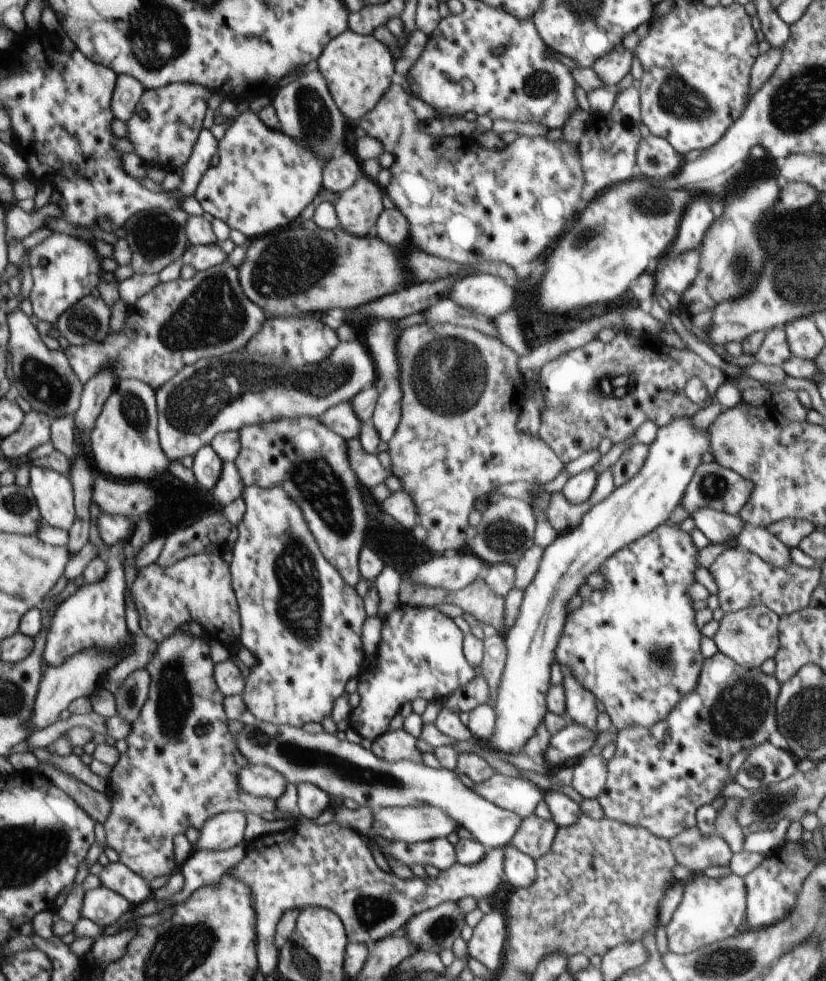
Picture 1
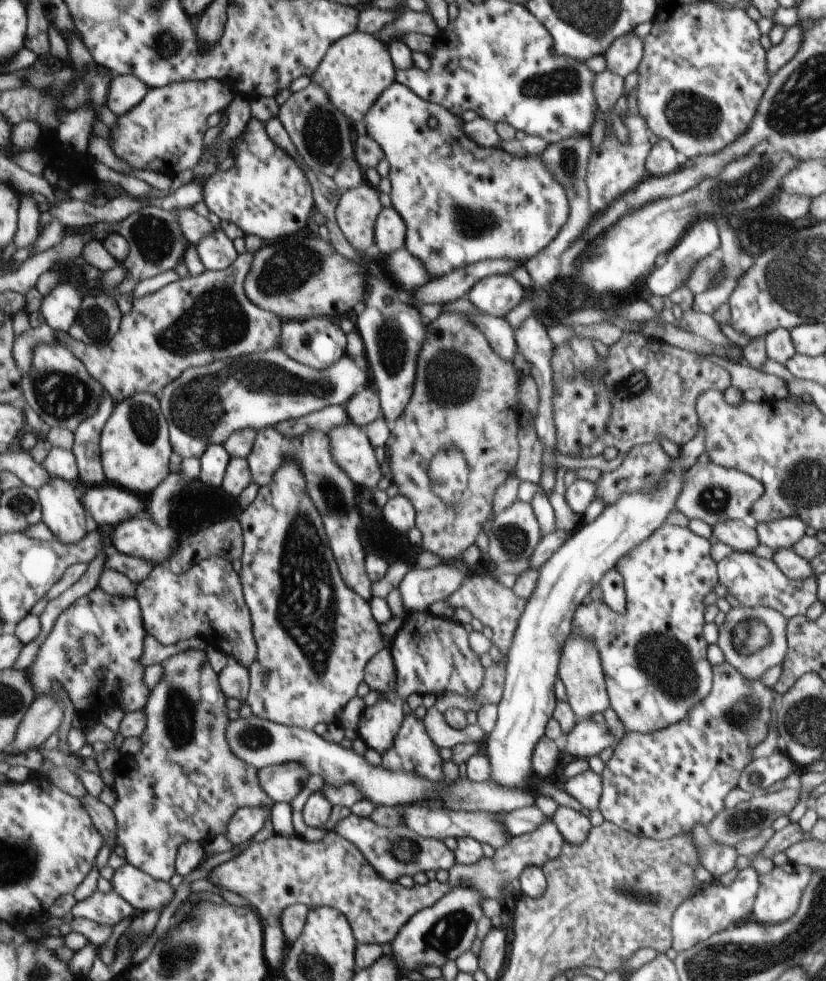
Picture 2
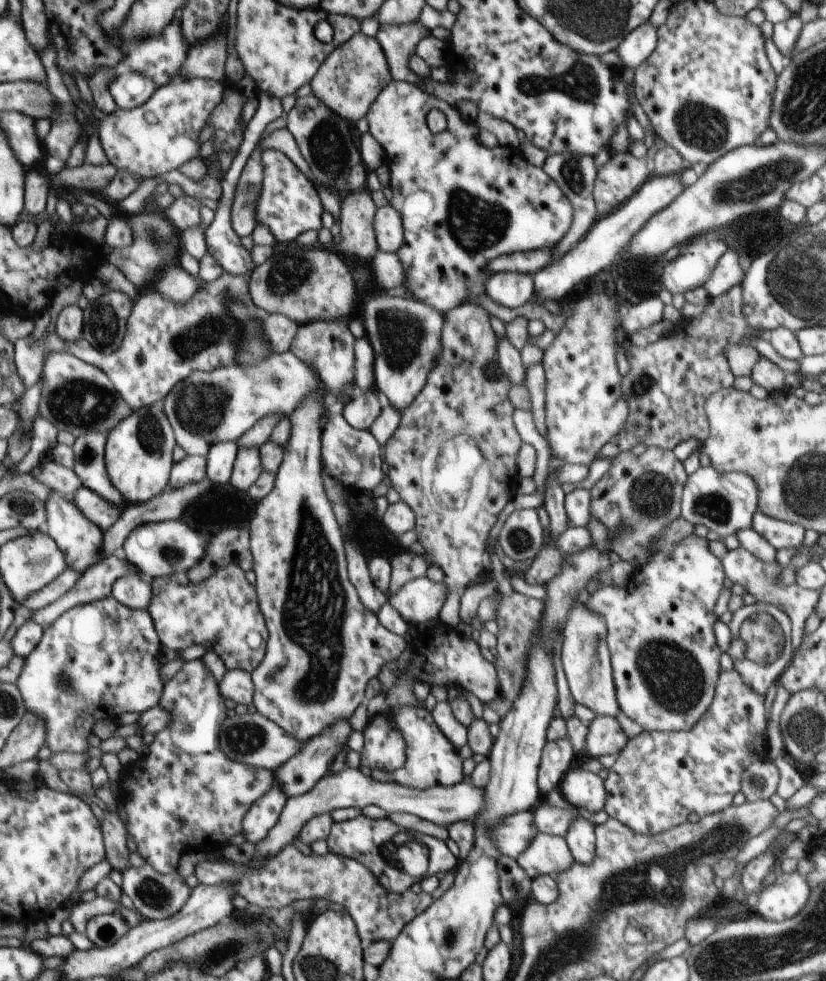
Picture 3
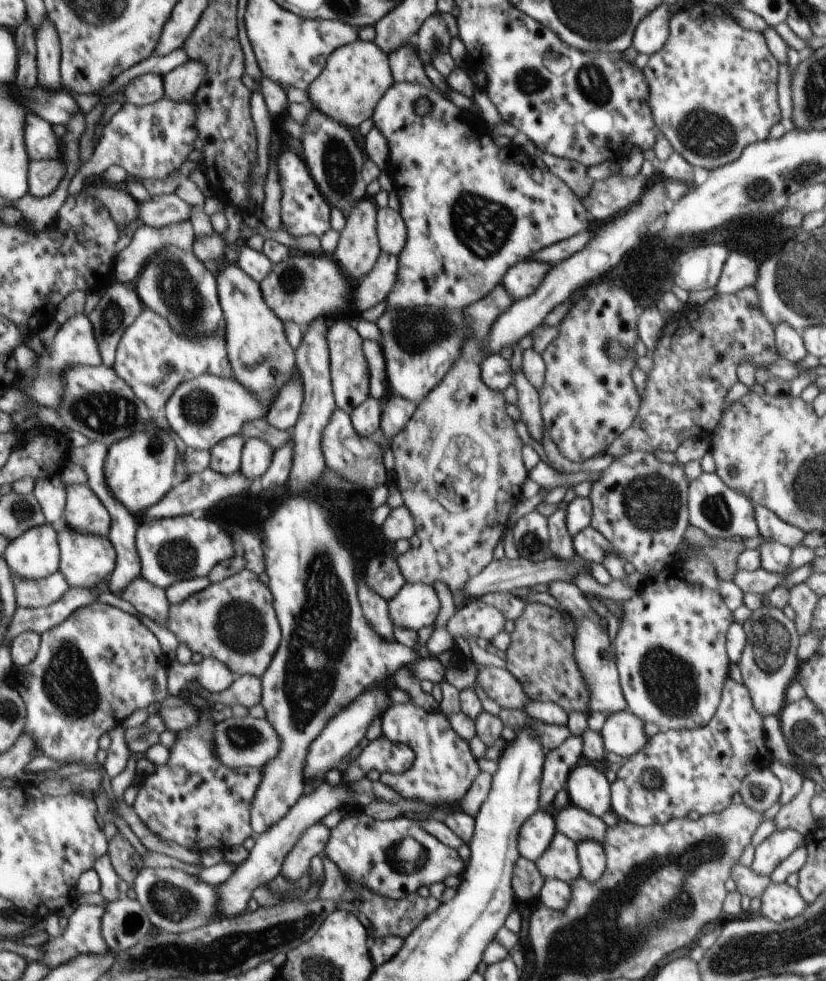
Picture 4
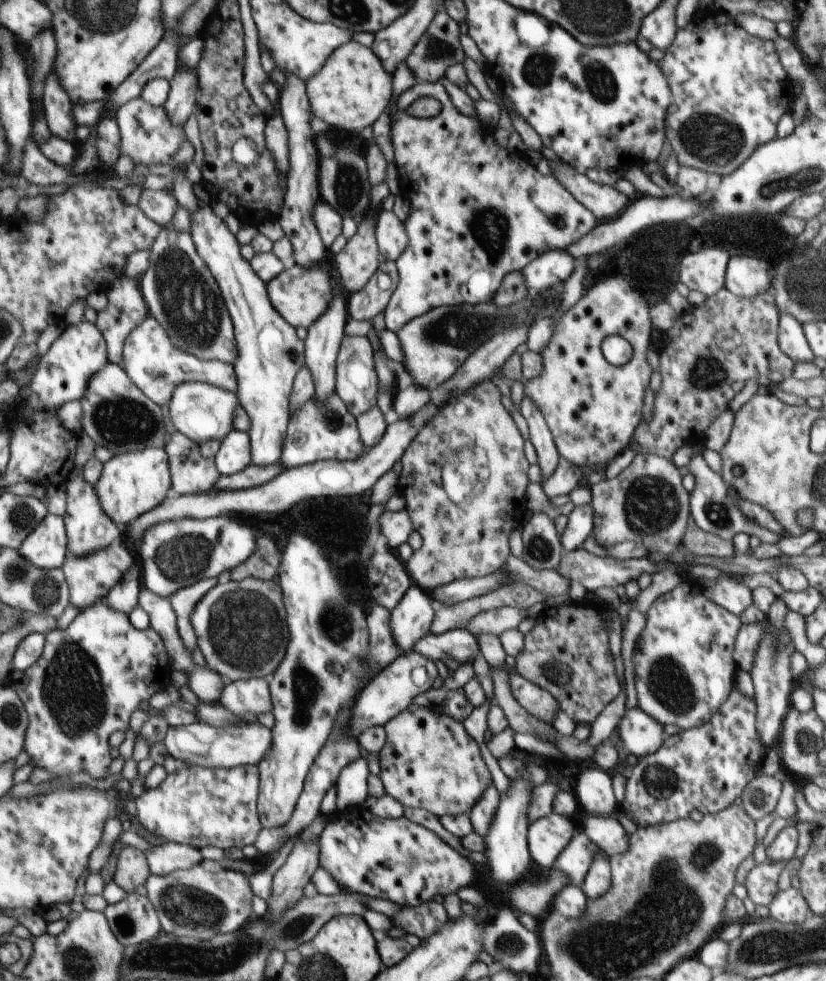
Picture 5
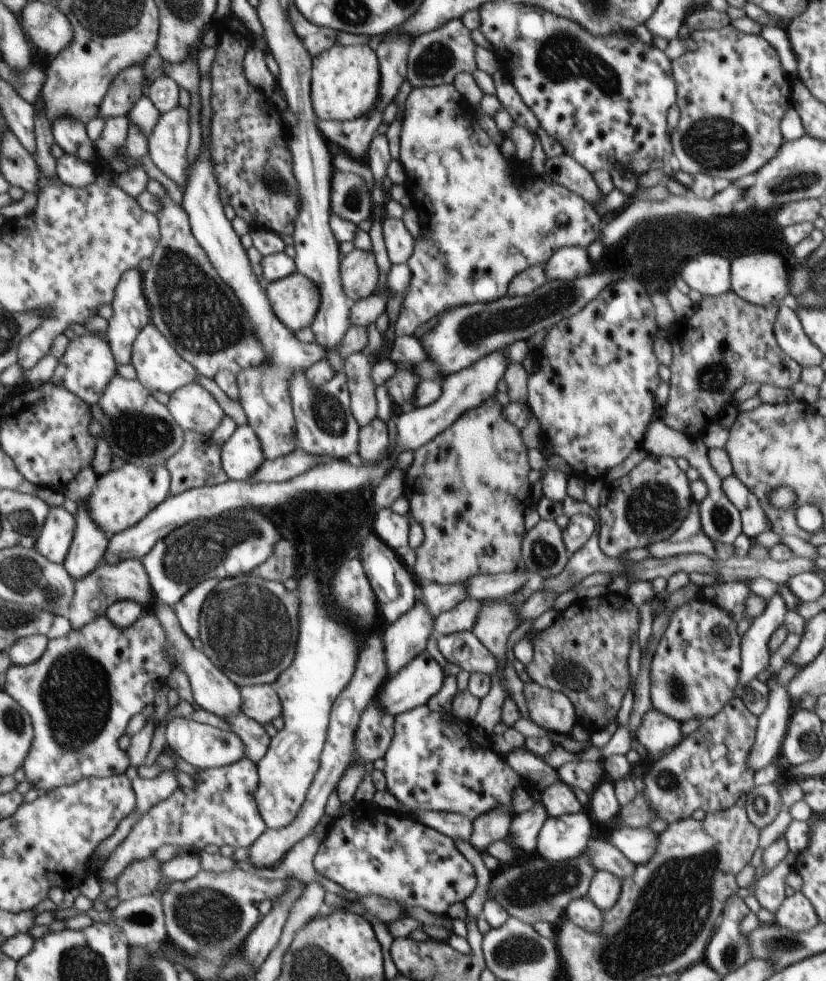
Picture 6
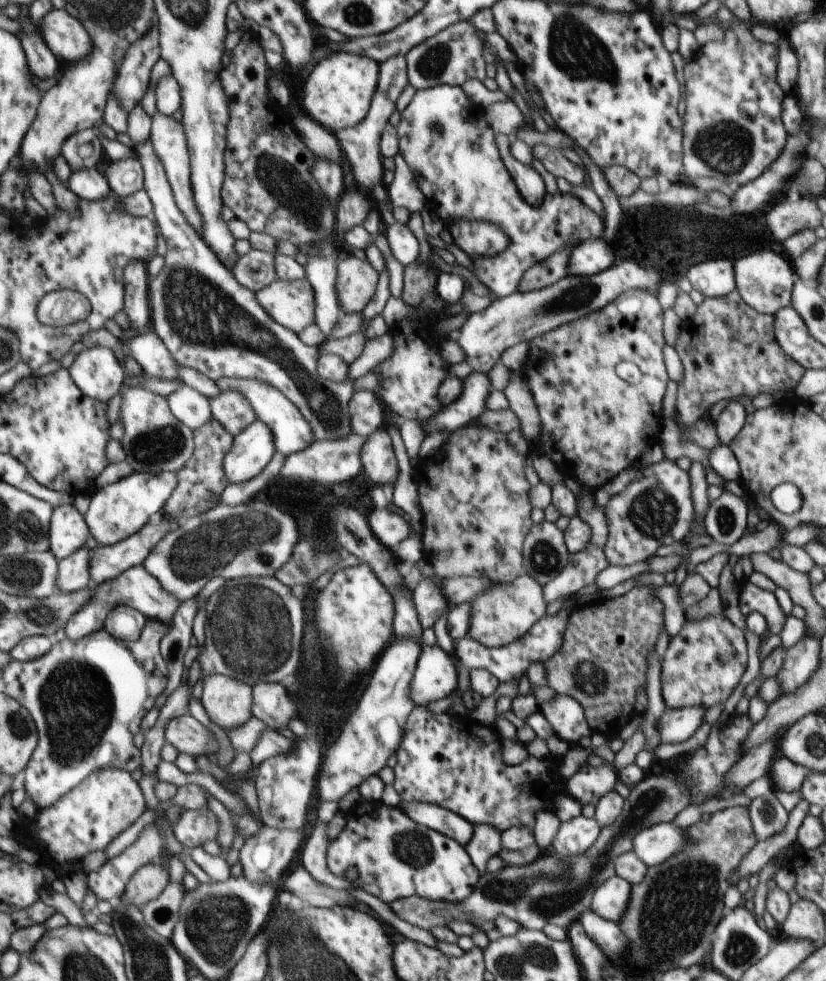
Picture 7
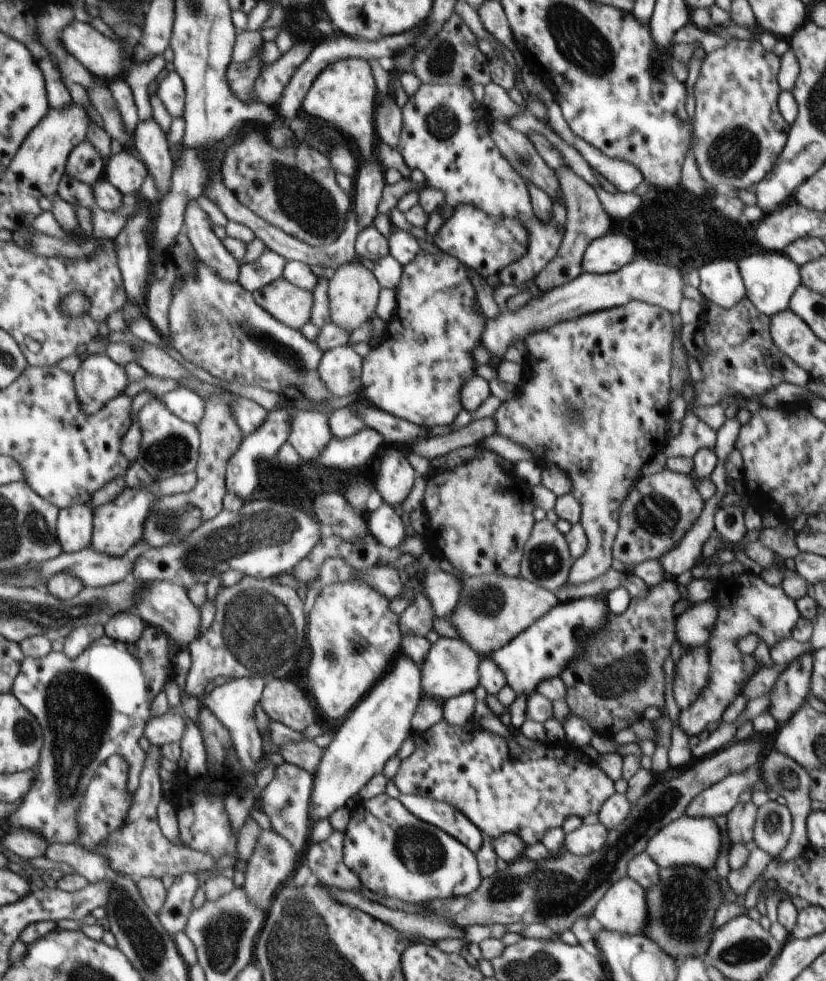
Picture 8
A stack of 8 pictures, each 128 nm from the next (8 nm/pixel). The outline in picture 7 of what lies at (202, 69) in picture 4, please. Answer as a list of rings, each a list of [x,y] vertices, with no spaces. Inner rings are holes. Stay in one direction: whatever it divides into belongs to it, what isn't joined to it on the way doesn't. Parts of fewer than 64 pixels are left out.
[[[157,112],[151,118],[151,133],[149,136],[158,158],[163,162],[167,177],[174,187],[175,201],[187,221],[195,228],[203,238],[203,220],[195,206],[193,190],[191,187],[191,168],[189,165],[189,152],[186,144],[187,138],[182,122],[177,122],[173,117]]]

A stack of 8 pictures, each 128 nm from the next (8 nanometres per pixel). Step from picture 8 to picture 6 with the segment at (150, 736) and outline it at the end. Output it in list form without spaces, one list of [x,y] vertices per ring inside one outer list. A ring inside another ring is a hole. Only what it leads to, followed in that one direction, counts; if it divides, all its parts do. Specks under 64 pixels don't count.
[[[172,717],[166,724],[164,738],[171,750],[182,760],[201,769],[225,767],[246,756],[243,740],[232,731],[204,724],[188,717]]]

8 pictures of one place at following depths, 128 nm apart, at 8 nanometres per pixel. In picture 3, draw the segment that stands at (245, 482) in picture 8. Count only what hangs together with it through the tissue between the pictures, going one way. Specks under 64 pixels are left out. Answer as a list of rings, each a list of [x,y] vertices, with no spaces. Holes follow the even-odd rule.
[[[236,441],[218,442],[211,447],[206,456],[206,472],[210,482],[225,485],[230,481],[238,450]]]

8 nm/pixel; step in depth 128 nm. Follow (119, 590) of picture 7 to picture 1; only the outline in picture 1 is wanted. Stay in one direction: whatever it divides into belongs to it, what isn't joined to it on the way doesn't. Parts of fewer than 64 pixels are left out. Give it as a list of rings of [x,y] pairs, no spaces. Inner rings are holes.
[[[33,463],[30,466],[29,488],[38,500],[44,523],[70,531],[78,517],[71,480],[59,471]]]

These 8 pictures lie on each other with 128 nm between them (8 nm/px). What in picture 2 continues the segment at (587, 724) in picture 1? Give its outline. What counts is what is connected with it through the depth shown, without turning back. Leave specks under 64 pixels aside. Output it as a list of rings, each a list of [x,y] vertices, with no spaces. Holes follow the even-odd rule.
[[[571,633],[564,644],[557,672],[566,687],[567,702],[578,720],[591,719],[594,714],[603,714],[610,708],[604,672],[600,664],[600,652],[596,650],[596,646],[592,646],[592,638],[584,638],[584,636]]]

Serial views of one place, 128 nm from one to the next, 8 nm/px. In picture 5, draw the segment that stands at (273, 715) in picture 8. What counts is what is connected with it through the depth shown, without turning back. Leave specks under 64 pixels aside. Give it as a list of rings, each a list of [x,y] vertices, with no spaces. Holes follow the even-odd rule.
[[[266,678],[229,681],[225,684],[219,704],[237,715],[246,712],[252,712],[256,716],[268,714],[273,709],[273,702],[267,681]]]

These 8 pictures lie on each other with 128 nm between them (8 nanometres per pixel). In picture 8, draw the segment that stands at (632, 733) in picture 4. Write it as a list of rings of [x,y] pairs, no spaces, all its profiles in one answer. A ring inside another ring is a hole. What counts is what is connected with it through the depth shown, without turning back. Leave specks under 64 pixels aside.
[[[745,572],[733,581],[720,581],[712,600],[718,606],[718,616],[707,643],[710,658],[708,686],[690,708],[680,710],[678,718],[680,728],[690,737],[702,734],[710,724],[721,723],[726,708],[743,691],[744,680],[750,679],[762,667],[754,655],[740,654],[738,638],[758,633],[763,635],[769,648],[774,648],[780,640],[792,637],[792,630],[801,617],[796,600],[788,598],[781,585],[768,586],[760,575],[754,573]]]

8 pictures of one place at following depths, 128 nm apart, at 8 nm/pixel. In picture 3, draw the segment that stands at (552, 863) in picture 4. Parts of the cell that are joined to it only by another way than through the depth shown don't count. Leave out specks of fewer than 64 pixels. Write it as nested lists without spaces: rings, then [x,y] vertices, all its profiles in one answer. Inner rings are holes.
[[[548,833],[536,834],[530,846],[516,860],[532,879],[544,875],[554,877],[575,862],[566,839]]]

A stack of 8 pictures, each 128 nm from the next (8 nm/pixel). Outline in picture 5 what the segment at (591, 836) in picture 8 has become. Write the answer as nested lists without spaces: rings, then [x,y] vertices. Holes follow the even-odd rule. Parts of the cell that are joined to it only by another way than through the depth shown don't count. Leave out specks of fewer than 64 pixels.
[[[556,813],[529,824],[527,844],[532,862],[546,869],[551,868],[556,862],[556,856],[560,856],[564,846],[568,846],[576,830],[577,822],[573,818]]]

